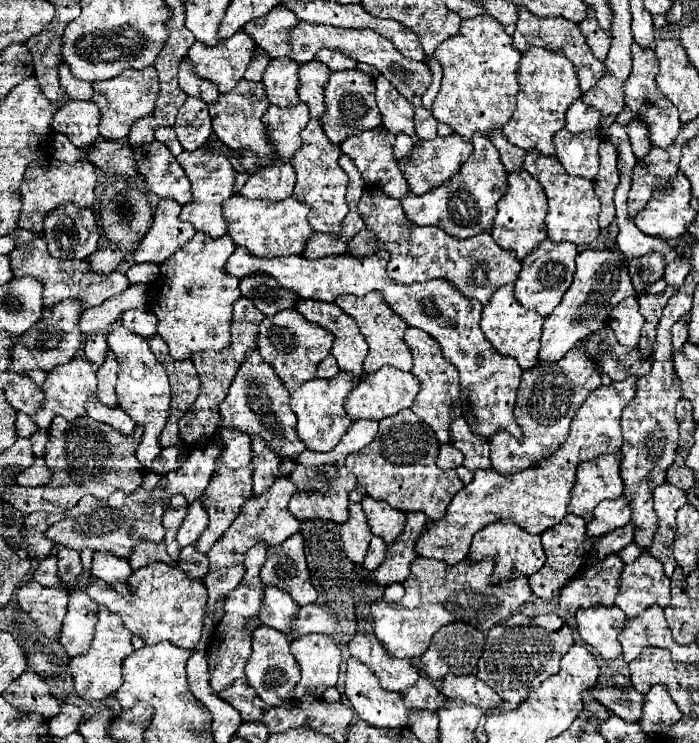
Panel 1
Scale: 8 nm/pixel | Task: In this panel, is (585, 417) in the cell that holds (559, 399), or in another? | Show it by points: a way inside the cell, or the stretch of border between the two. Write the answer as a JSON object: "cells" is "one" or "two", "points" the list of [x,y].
{"cells":"two","points":[[545,456],[558,450],[563,441],[566,441],[570,431],[570,424],[576,412],[584,403],[584,400],[601,385]]}

